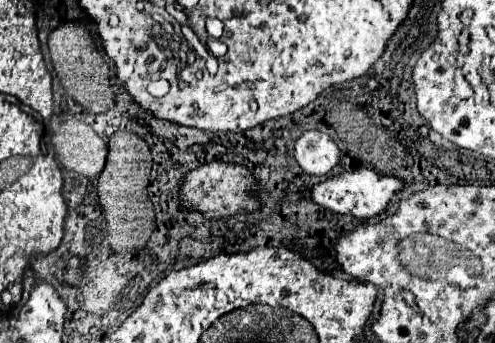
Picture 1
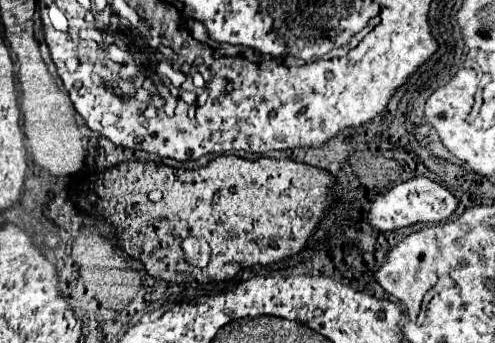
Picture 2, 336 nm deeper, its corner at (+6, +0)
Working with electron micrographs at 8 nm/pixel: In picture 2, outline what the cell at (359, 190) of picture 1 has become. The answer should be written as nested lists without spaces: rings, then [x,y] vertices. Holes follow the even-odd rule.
[[[412,177],[410,181],[398,183],[372,199],[368,209],[368,223],[378,231],[396,231],[416,221],[444,221],[456,209],[456,205],[456,197],[436,181],[426,177]]]

